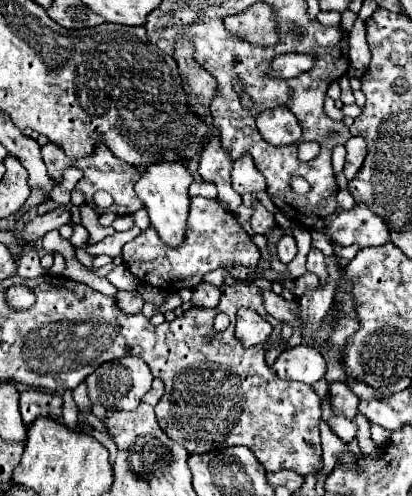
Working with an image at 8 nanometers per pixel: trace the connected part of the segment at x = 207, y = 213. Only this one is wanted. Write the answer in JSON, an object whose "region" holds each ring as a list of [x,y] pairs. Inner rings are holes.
{"region":[[[191,198],[191,210],[185,230],[183,244],[175,248],[167,248],[167,244],[159,244],[159,234],[153,226],[141,232],[135,240],[123,246],[123,260],[133,276],[141,282],[155,286],[163,292],[173,292],[179,288],[195,288],[203,276],[211,270],[217,270],[225,264],[243,264],[247,268],[255,268],[261,254],[259,248],[251,242],[249,234],[237,222],[235,214],[225,210],[217,200],[207,198]]]}

